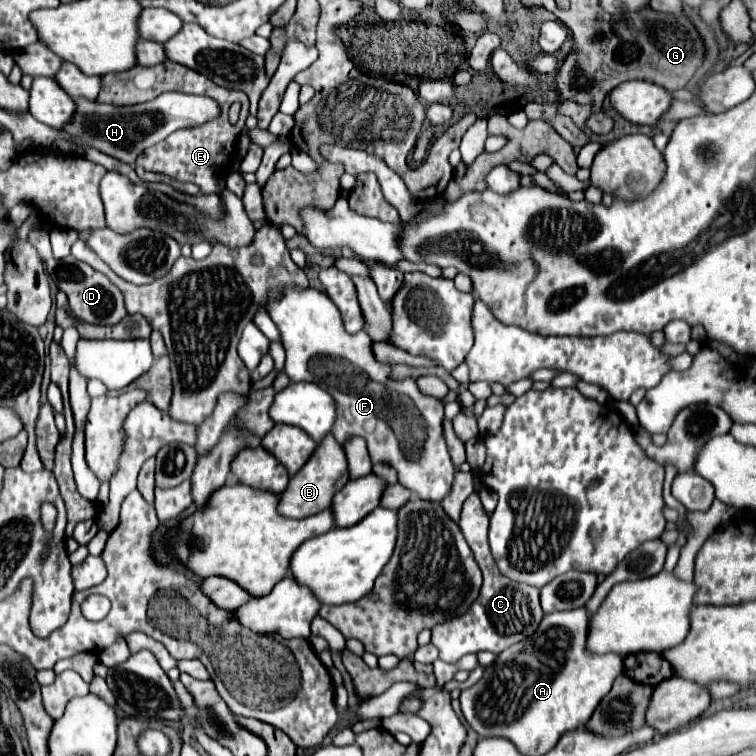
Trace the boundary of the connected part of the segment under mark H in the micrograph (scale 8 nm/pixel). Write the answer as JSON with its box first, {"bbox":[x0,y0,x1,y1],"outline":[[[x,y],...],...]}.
{"bbox":[65,91,221,165],"outline":[[[177,91],[161,93],[153,101],[131,105],[131,107],[115,107],[89,99],[75,99],[75,103],[77,103],[77,111],[73,115],[73,121],[65,127],[65,131],[79,137],[85,145],[91,145],[129,165],[135,165],[135,159],[143,149],[163,141],[173,131],[205,125],[221,113],[217,101],[213,101],[211,97],[185,95]]]}

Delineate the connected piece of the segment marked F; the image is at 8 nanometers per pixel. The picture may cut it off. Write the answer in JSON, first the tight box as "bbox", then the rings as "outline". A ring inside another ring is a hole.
{"bbox":[269,289,453,501],"outline":[[[271,289],[269,293],[269,315],[281,331],[283,347],[287,353],[285,373],[291,381],[313,381],[321,385],[337,405],[337,417],[331,427],[333,437],[345,445],[353,437],[363,437],[373,463],[389,463],[399,473],[399,483],[405,485],[411,493],[419,495],[425,501],[441,501],[453,483],[453,463],[447,453],[443,437],[443,401],[425,395],[419,391],[415,379],[407,377],[401,381],[391,379],[391,365],[379,363],[371,349],[371,337],[365,331],[347,333],[343,327],[341,311],[327,297],[327,293],[317,289]]]}

